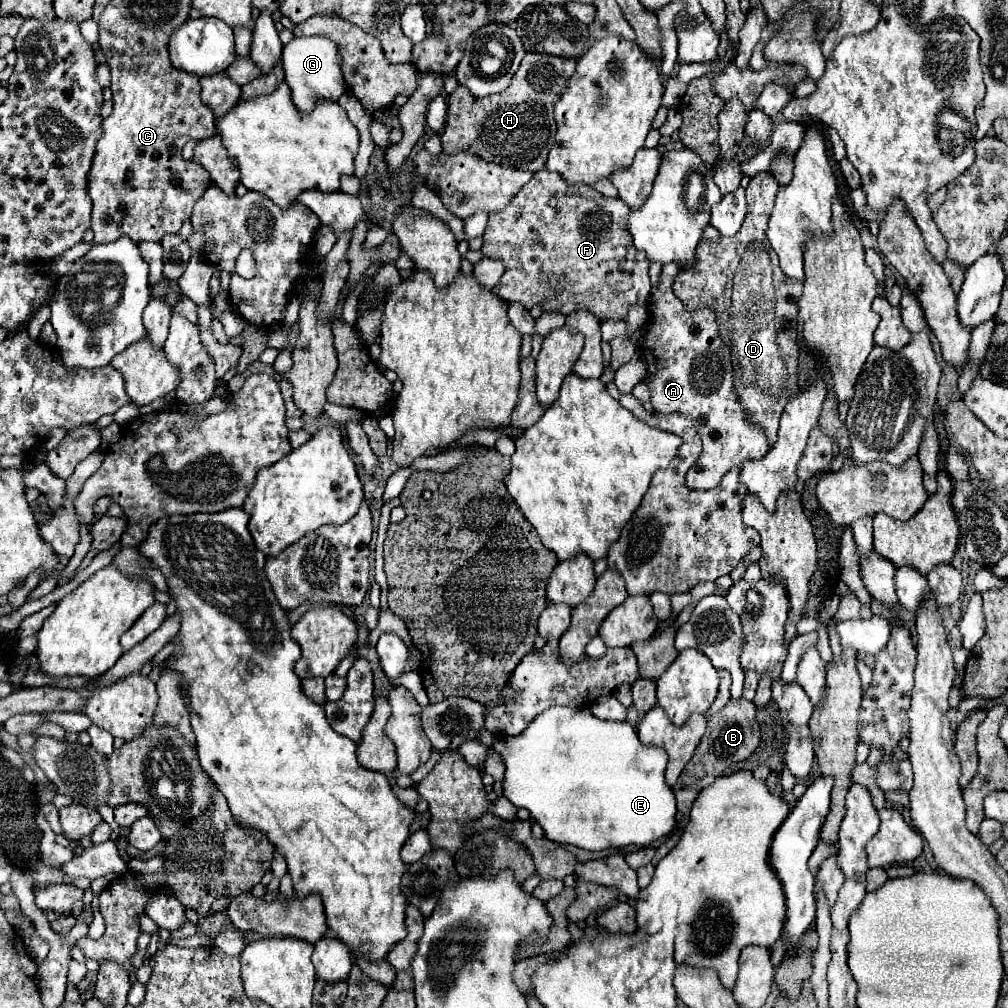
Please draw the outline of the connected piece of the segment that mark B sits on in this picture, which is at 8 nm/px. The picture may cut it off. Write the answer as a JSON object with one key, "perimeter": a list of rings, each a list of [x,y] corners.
{"perimeter":[[[744,698],[730,700],[718,714],[710,716],[702,742],[698,744],[692,760],[686,764],[676,786],[672,788],[678,802],[678,812],[682,814],[690,812],[698,792],[710,786],[718,776],[724,776],[732,764],[746,760],[756,750],[758,744],[760,744],[760,726],[756,722],[756,706],[750,700]]]}

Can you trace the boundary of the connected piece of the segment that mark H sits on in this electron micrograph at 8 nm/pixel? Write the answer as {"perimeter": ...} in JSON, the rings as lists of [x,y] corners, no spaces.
{"perimeter":[[[528,52],[504,94],[476,98],[466,86],[458,86],[448,96],[450,110],[440,136],[444,154],[458,154],[460,150],[466,150],[486,162],[528,172],[542,170],[546,154],[554,146],[556,124],[552,108],[564,94],[574,70],[576,60]]]}

